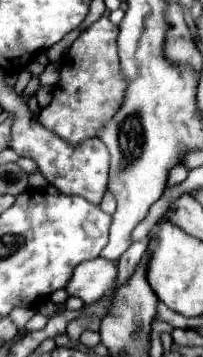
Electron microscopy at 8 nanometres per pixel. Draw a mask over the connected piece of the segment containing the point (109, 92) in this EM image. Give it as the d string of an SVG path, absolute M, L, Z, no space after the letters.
M102 16L88 30L84 30L64 56L60 66L60 82L54 86L52 102L40 112L38 122L76 146L88 138L96 136L96 130L110 120L124 98L126 82L120 76L120 60L118 60L118 26L114 26L108 16Z

